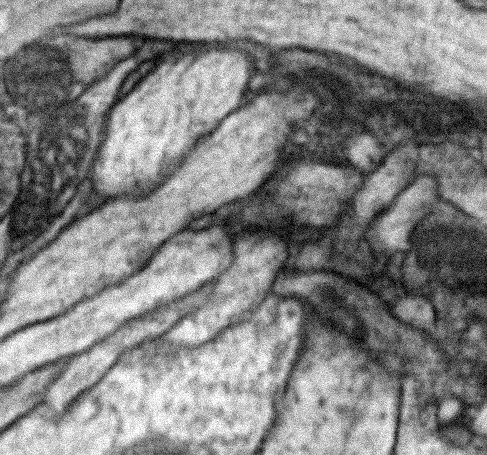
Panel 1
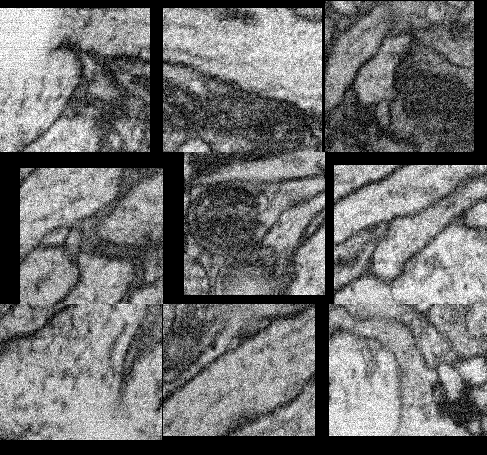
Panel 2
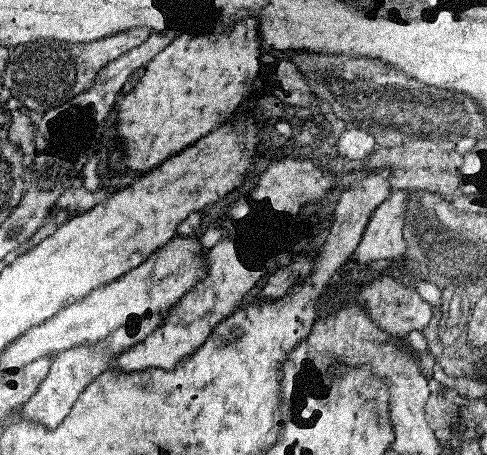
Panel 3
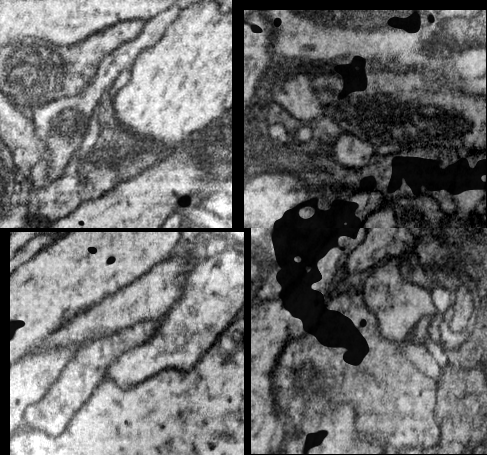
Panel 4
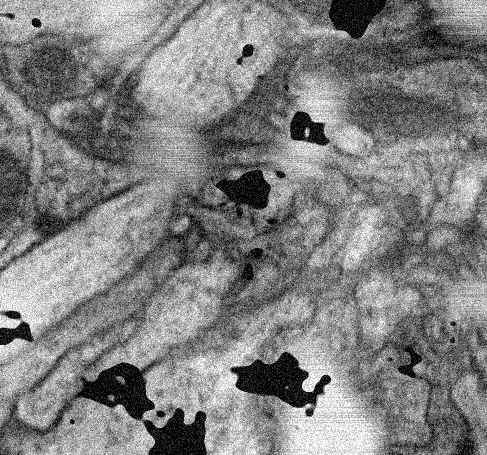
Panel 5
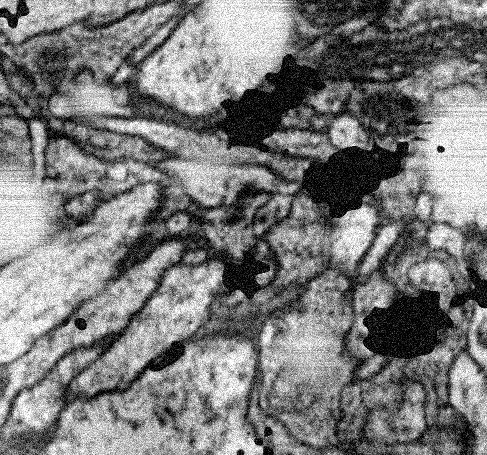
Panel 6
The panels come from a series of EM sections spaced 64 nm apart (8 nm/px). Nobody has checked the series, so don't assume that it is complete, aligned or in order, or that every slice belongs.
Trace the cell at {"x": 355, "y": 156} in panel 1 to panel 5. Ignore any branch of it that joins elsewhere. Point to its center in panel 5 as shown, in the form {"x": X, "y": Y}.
{"x": 350, "y": 139}

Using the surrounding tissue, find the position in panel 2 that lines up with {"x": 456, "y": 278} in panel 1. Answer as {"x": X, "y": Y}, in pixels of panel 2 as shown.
{"x": 442, "y": 127}

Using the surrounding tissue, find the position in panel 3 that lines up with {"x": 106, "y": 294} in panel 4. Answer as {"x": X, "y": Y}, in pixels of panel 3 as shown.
{"x": 97, "y": 290}

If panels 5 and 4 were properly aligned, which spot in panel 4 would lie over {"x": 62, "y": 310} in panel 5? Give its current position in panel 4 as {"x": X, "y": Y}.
{"x": 71, "y": 314}

